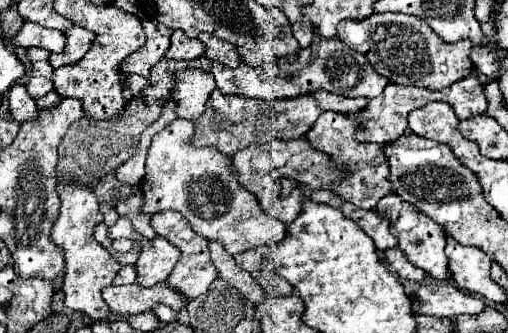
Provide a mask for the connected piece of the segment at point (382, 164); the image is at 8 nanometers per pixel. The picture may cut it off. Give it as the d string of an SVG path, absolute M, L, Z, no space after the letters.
M323 112L317 122L313 124L313 128L307 132L309 142L313 144L315 150L321 150L329 156L333 156L335 162L345 162L351 170L349 176L349 186L347 182L343 182L343 186L337 188L339 198L359 206L359 208L375 208L377 202L393 192L393 186L389 182L389 162L385 156L385 144L373 144L373 142L357 142L355 134L359 130L359 124L353 118L341 116L337 112Z

